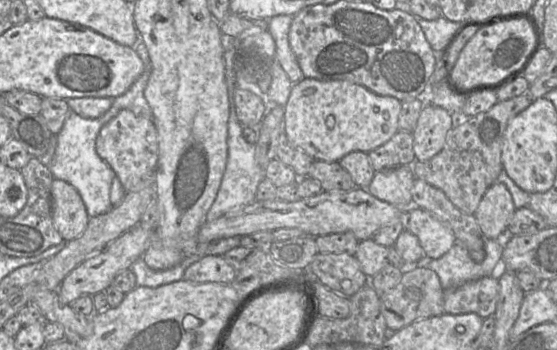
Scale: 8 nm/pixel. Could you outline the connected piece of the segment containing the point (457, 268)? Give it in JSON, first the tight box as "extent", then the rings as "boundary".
{"extent":[417,237,504,290],"boundary":[[[484,237],[486,257],[483,262],[474,262],[464,245],[456,243],[438,259],[424,258],[417,264],[424,264],[439,277],[444,290],[455,288],[466,282],[488,277],[502,268],[504,247],[496,239]]]}

